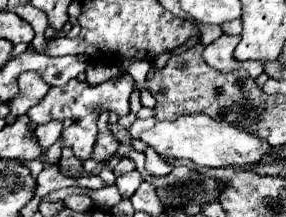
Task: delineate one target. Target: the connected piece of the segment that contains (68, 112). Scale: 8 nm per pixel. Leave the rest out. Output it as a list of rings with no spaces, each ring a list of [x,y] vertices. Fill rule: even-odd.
[[[122,74],[120,78],[114,78],[110,82],[104,82],[100,86],[92,86],[88,82],[78,82],[78,80],[70,80],[64,86],[56,86],[50,88],[48,94],[44,96],[44,100],[36,106],[32,106],[28,110],[28,118],[30,118],[30,130],[36,130],[42,124],[48,124],[52,120],[68,120],[68,118],[76,118],[70,126],[64,126],[62,130],[62,148],[72,148],[74,156],[84,162],[92,158],[92,150],[96,144],[96,136],[98,136],[98,118],[104,110],[122,116],[130,114],[130,94],[134,88],[134,80],[130,74]]]

